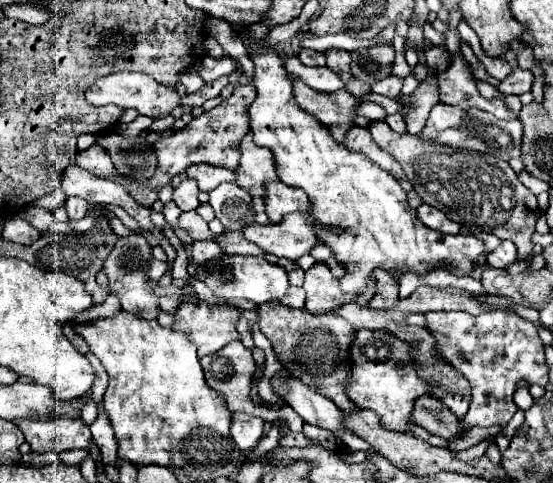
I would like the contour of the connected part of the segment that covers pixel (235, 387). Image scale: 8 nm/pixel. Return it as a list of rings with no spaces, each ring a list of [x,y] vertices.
[[[231,342],[227,344],[227,348],[219,350],[217,354],[207,354],[201,358],[201,366],[203,366],[203,372],[205,372],[205,382],[217,390],[225,402],[227,402],[227,408],[231,412],[245,412],[245,414],[253,414],[253,416],[259,416],[263,420],[275,420],[279,418],[279,412],[275,410],[265,410],[265,408],[259,408],[251,402],[251,388],[249,388],[249,382],[251,382],[251,376],[255,372],[255,360],[253,360],[253,354],[249,348],[243,346],[243,342]]]

